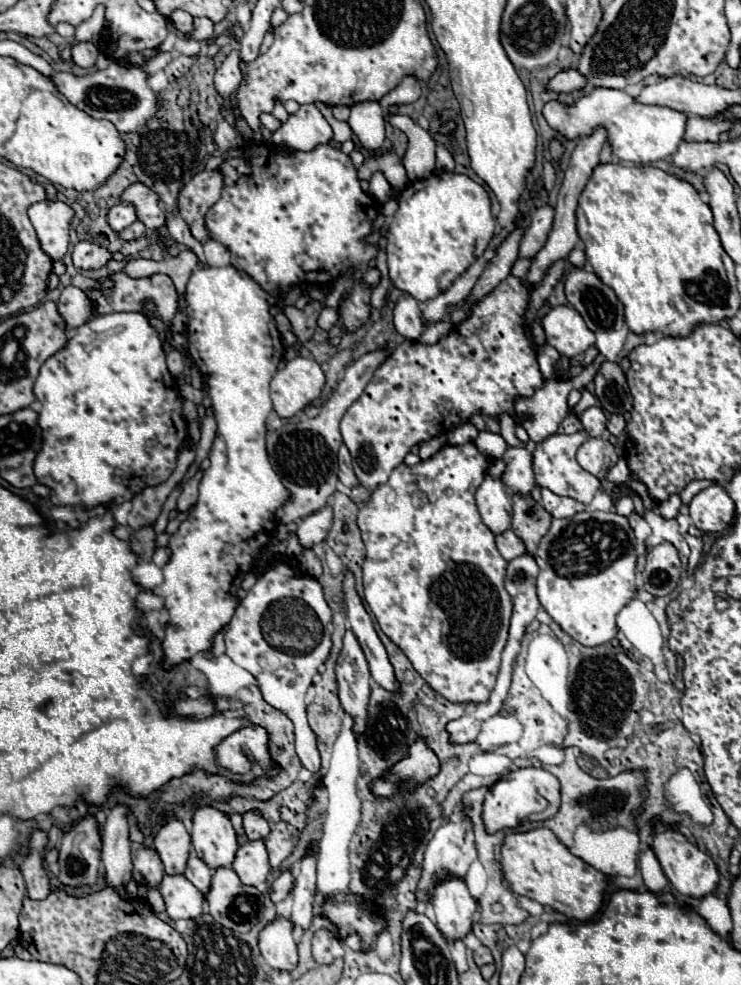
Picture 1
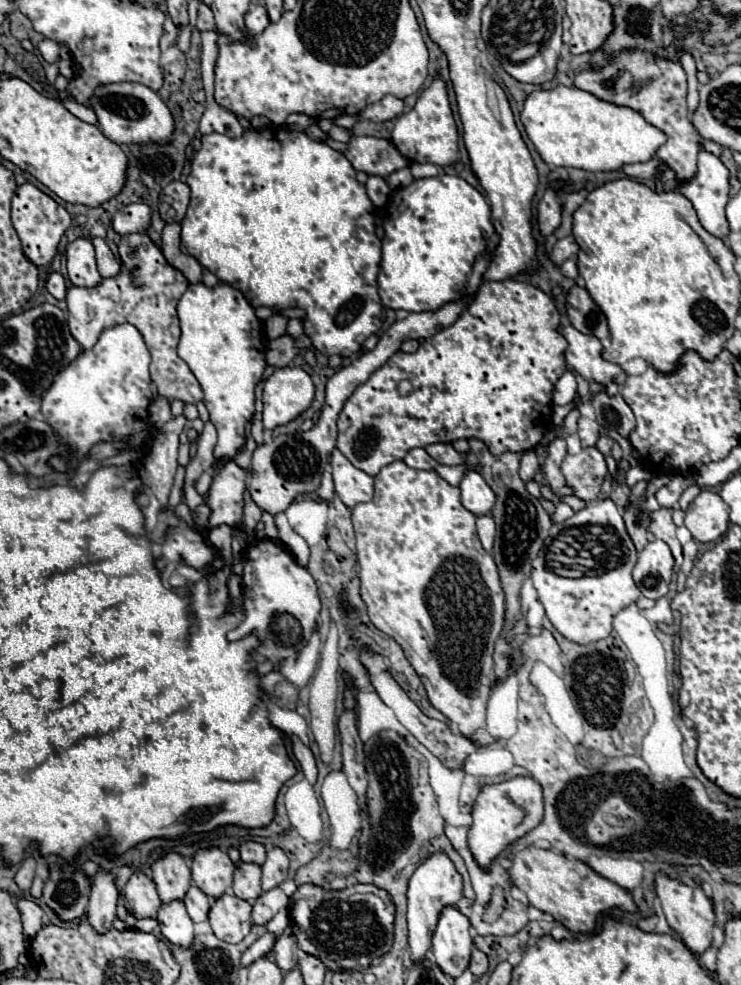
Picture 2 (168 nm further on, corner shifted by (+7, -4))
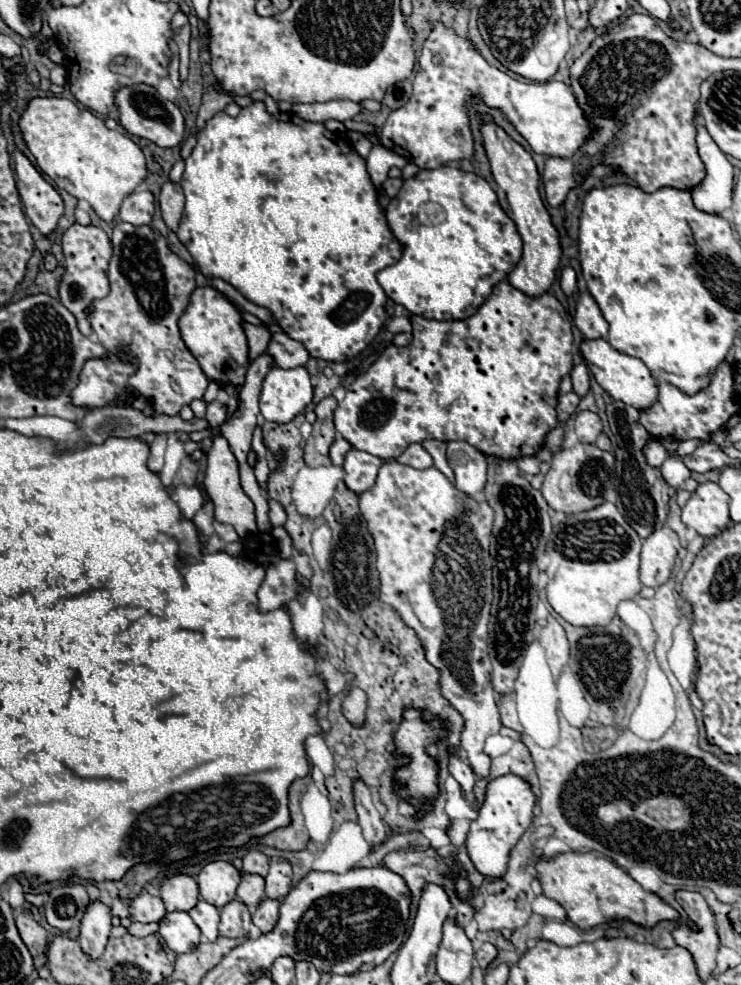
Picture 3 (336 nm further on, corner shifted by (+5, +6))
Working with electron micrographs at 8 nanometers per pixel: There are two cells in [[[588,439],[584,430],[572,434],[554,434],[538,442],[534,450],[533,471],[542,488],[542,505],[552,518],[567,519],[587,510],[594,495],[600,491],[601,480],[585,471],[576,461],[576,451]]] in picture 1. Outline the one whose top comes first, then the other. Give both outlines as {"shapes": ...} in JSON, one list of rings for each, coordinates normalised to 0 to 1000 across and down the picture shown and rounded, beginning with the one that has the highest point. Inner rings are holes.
{"shapes":[[[[788,437],[772,441],[748,441],[726,449],[721,457],[719,478],[723,490],[749,503],[772,505],[795,514],[802,503],[810,498],[811,487],[789,478],[777,468],[777,458],[794,446]]],[[[734,495],[730,497],[731,513],[745,523],[745,526],[765,527],[779,521],[792,518],[792,514],[772,505],[749,503],[749,501]]]]}

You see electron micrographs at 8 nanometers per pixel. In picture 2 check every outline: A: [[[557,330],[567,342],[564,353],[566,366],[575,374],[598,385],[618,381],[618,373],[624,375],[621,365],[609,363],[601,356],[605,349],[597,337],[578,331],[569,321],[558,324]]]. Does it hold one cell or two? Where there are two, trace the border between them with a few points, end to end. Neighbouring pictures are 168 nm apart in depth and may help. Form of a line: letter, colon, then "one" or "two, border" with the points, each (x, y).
A: one

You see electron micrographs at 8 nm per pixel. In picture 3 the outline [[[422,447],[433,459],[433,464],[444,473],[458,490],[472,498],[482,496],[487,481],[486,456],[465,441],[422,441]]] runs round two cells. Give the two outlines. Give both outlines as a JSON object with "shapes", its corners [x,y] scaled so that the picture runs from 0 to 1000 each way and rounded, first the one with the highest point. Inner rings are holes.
{"shapes":[[[[587,446],[570,448],[570,454],[582,462],[588,476],[599,480],[599,482],[607,486],[607,489],[613,490],[614,486],[611,485],[611,479],[610,476],[607,476],[607,473],[605,473],[602,466],[602,453],[603,451],[601,448],[590,448]]],[[[617,447],[603,450],[601,461],[617,496],[637,506],[650,504],[659,476],[653,460],[628,448]]]]}

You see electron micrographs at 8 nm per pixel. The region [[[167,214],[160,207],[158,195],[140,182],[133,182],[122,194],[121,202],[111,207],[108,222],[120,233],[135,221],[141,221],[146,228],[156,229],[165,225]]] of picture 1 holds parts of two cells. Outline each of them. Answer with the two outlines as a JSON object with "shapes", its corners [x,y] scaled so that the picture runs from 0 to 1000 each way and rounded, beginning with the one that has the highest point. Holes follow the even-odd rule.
{"shapes":[[[[179,185],[165,197],[163,205],[179,208],[186,224],[197,231],[211,232],[223,228],[225,220],[221,211],[216,210],[213,198],[189,185]]],[[[162,205],[154,210],[150,210],[146,215],[146,225],[150,231],[162,237],[174,228],[186,224],[184,212],[179,208]]]]}

